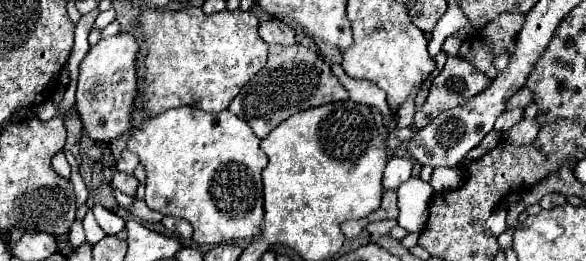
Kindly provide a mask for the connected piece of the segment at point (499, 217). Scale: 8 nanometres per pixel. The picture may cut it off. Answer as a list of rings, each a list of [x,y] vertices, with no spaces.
[[[498,209],[498,211],[494,211],[490,217],[488,217],[488,221],[486,221],[486,231],[490,233],[490,235],[500,235],[502,231],[507,229],[507,211],[505,209]]]

